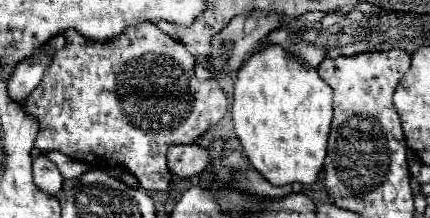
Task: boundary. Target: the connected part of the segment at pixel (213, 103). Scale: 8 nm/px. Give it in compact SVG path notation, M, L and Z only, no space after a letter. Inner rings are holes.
M152 22L130 26L120 36L96 42L78 30L66 30L66 46L58 50L44 72L42 82L24 102L26 114L38 120L40 132L34 148L40 152L58 150L72 160L90 164L96 170L124 168L138 178L144 190L166 190L172 174L166 168L166 150L170 144L194 144L228 110L226 94L216 80L198 80L194 76L194 56L182 44L172 40Z

